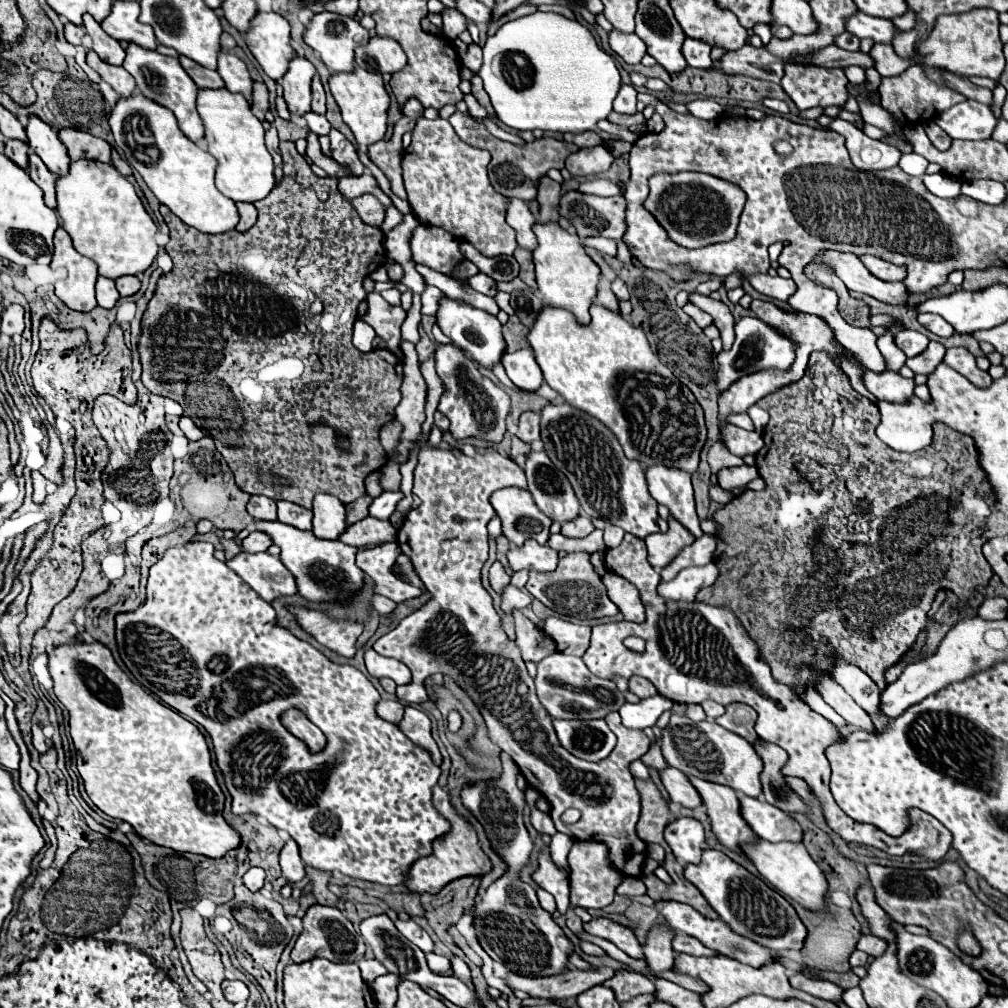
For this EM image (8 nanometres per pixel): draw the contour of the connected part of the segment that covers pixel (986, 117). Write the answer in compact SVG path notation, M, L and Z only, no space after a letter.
M966 100L938 114L936 124L954 140L986 140L992 136L998 118L988 106Z

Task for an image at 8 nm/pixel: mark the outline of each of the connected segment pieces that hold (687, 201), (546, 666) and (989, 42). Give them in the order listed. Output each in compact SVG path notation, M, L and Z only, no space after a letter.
M704 172L656 174L650 178L648 210L664 226L668 236L686 248L700 248L714 242L730 240L736 234L738 218L746 202L744 190L722 178Z
M552 654L538 662L538 674L534 678L536 692L542 706L552 714L552 718L578 718L578 720L592 720L592 718L606 718L606 714L618 710L626 698L616 688L612 680L604 680L594 676L584 660L578 656L566 654Z
M976 8L964 14L940 16L928 40L920 46L920 60L930 66L952 70L958 76L988 76L998 80L1004 72L1004 44L1000 40L998 26L998 12L992 8Z

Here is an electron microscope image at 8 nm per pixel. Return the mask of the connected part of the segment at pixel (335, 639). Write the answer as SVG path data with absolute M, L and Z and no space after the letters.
M290 608L300 626L310 632L320 644L338 652L340 656L352 658L356 654L356 640L360 636L360 622L352 620L330 620L322 612L306 608Z

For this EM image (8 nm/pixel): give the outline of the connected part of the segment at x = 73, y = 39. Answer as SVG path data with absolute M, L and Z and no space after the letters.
M66 22L64 34L66 34L66 40L68 40L70 44L82 44L84 28L82 28L82 26L76 26L76 24L72 24L72 22Z

